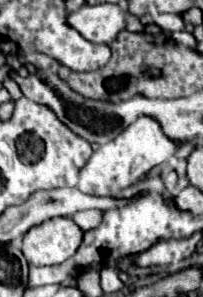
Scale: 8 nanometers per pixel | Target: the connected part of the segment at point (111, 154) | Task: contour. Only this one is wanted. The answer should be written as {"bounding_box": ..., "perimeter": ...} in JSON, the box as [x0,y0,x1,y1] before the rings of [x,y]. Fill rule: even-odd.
{"bounding_box":[78,116,176,196],"perimeter":[[[138,116],[128,128],[124,128],[112,142],[102,144],[82,168],[82,178],[78,180],[78,190],[94,196],[118,196],[126,186],[132,186],[154,166],[162,164],[176,152],[176,142],[170,140],[158,120],[150,116]]]}

